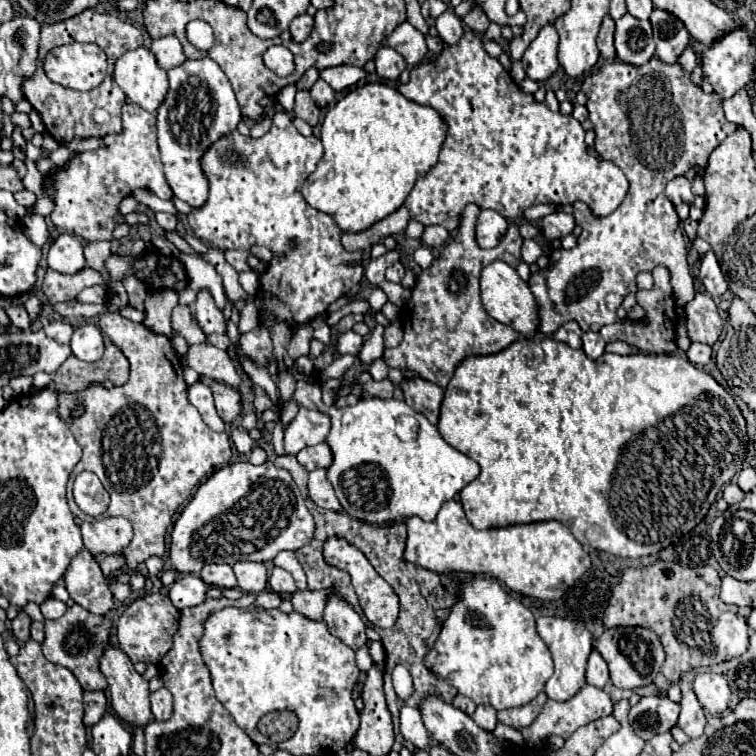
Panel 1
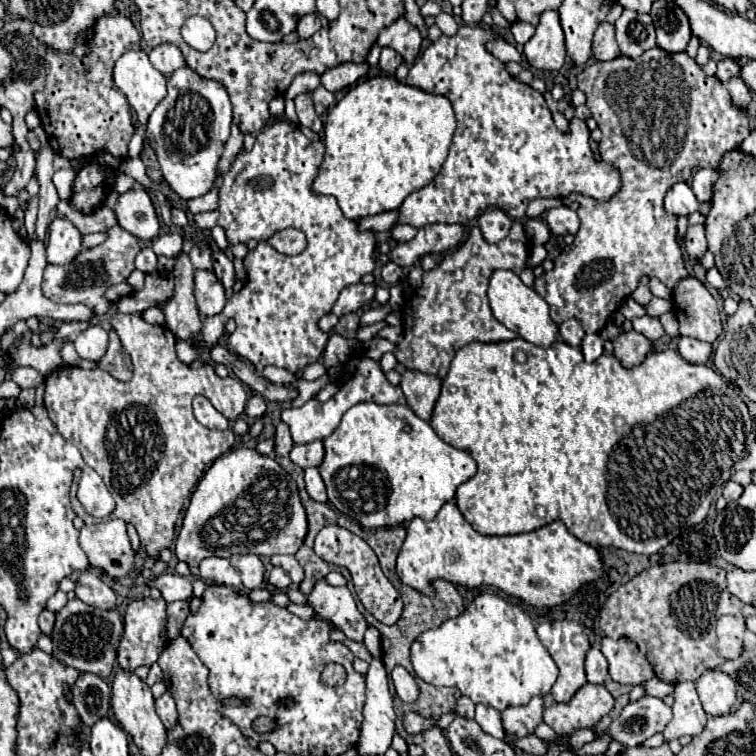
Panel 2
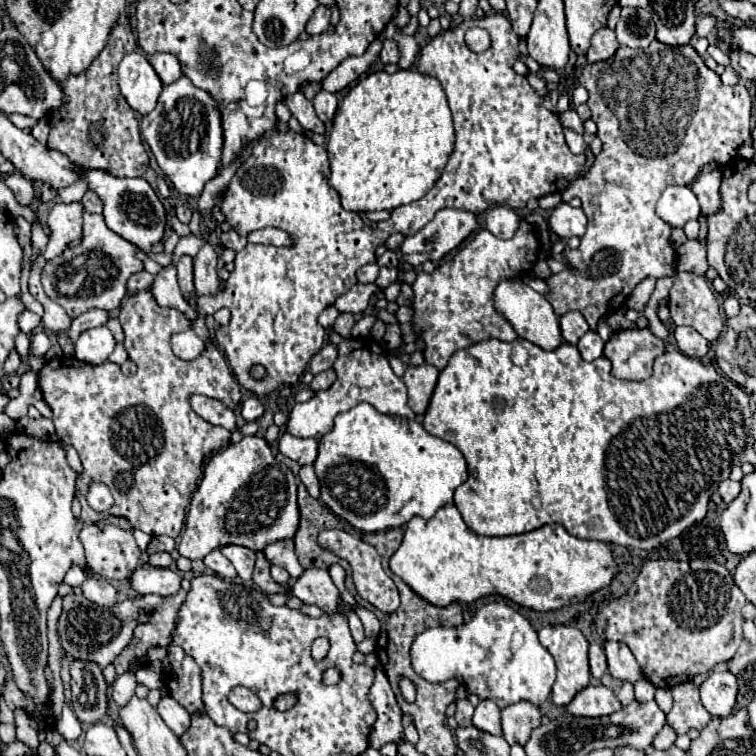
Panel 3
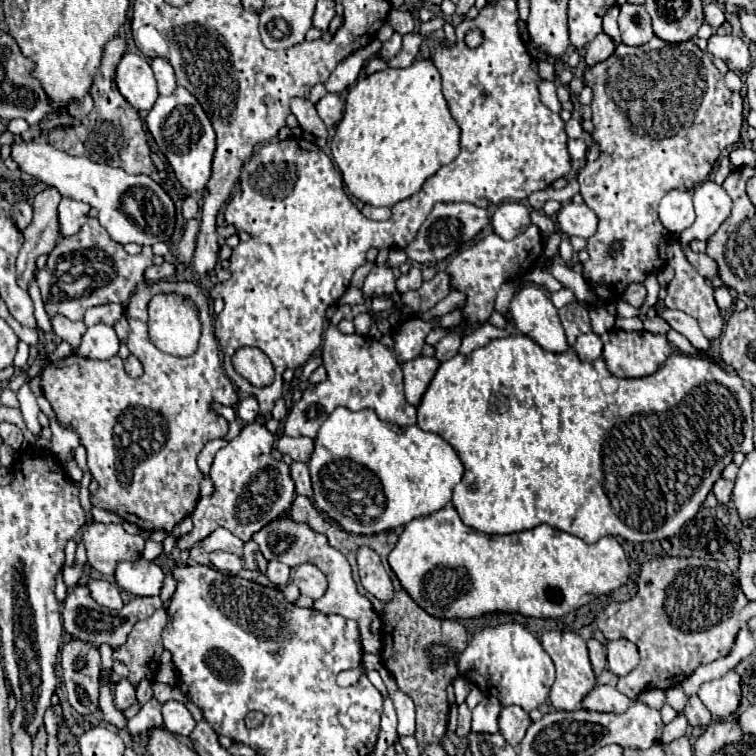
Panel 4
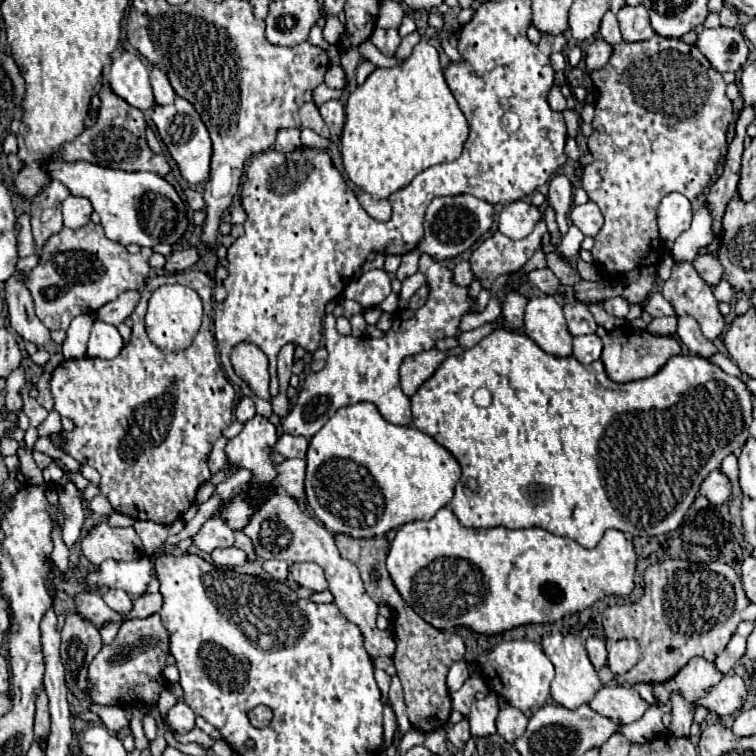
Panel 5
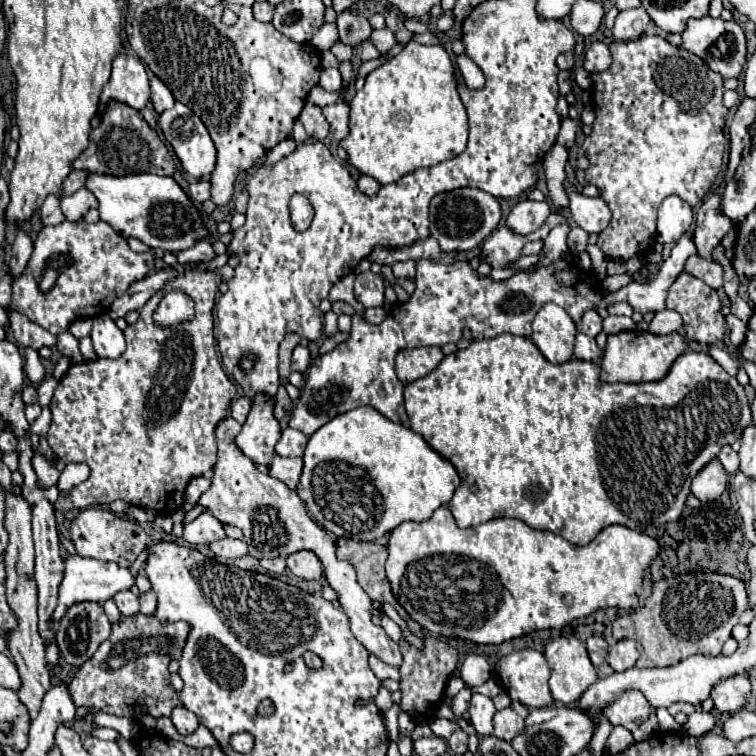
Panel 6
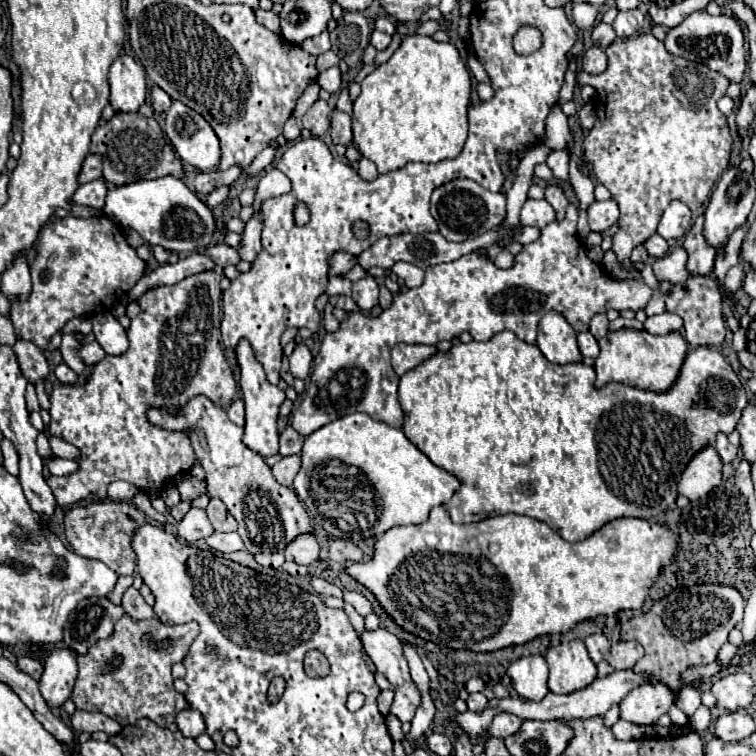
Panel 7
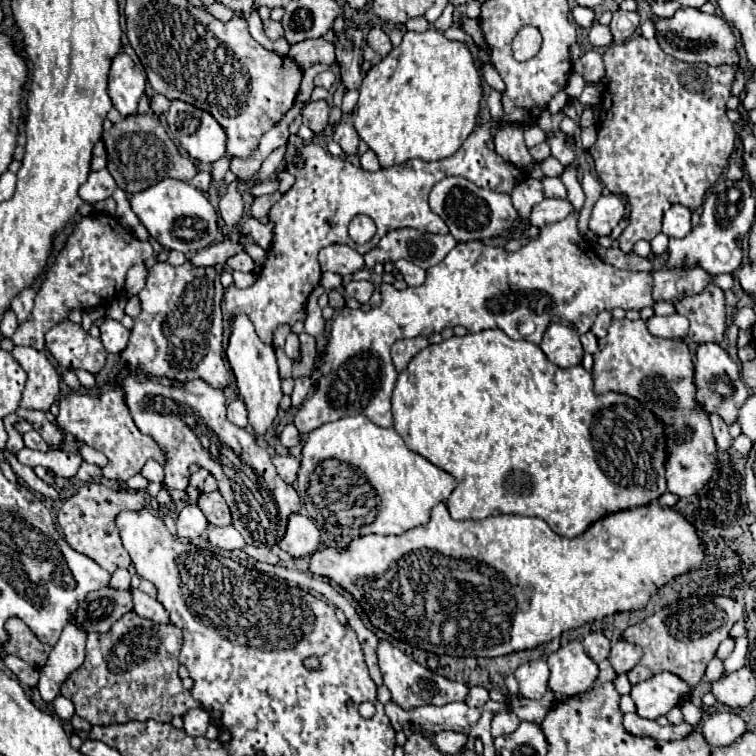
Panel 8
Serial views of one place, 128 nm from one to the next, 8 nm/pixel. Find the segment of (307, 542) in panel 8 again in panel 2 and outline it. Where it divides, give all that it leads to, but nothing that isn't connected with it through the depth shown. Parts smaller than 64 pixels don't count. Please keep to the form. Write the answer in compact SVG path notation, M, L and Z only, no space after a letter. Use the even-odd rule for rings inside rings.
M320 578L308 594L308 604L320 618L330 620L334 626L338 626L348 640L362 642L368 622L356 608L352 592L346 586L330 586L326 578Z

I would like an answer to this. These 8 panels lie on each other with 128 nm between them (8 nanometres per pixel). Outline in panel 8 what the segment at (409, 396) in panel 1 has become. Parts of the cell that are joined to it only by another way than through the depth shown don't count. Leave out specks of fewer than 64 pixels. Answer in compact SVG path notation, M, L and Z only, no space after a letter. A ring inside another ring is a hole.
M418 336L418 338L408 338L408 340L396 340L396 342L392 344L392 360L394 360L396 370L402 372L402 370L408 366L410 358L412 358L414 354L418 354L422 348L426 348L428 344L430 344L428 338L422 338L422 336Z

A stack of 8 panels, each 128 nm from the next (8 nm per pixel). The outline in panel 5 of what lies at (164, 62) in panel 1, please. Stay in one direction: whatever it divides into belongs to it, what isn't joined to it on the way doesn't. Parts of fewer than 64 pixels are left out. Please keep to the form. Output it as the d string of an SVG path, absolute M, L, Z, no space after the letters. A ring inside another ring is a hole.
M152 68L150 72L150 84L152 84L152 90L154 90L154 98L156 98L156 104L172 104L172 100L176 98L170 82L168 82L168 76L158 70L158 68Z

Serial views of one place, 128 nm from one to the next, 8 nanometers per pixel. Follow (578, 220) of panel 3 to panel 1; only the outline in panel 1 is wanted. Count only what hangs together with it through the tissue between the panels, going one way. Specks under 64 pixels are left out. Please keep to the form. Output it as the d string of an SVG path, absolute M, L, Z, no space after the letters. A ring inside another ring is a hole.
M556 210L548 216L542 218L542 232L548 240L556 240L556 238L564 238L574 230L576 222L572 214L566 214L562 210Z

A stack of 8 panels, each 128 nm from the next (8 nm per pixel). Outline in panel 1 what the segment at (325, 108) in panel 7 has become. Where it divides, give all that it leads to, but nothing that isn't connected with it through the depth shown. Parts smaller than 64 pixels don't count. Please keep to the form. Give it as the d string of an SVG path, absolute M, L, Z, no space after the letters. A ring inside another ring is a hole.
M298 90L296 92L296 108L294 108L294 114L298 118L302 118L304 122L308 122L310 126L316 126L318 120L320 120L320 110L318 106L312 102L310 94L306 90Z

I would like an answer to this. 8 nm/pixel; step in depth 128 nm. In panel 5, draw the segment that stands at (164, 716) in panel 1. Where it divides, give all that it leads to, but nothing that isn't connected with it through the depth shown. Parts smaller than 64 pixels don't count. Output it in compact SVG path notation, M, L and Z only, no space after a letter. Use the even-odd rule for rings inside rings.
M178 702L170 712L168 712L168 724L174 728L178 734L186 734L196 726L196 716L194 712L184 704Z

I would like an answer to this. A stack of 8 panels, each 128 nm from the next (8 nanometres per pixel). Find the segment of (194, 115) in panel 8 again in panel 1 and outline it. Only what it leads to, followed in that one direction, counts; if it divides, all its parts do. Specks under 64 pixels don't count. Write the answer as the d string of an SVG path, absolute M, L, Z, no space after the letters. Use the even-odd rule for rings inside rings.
M208 56L202 60L186 60L168 70L168 80L170 90L156 112L156 134L164 174L174 198L188 202L192 208L200 208L208 198L208 178L204 176L200 158L216 140L236 130L242 114L226 74Z

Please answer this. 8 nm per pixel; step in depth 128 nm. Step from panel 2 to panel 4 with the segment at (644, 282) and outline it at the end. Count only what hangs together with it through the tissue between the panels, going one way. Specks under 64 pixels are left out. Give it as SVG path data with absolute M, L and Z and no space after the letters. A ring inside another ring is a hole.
M642 282L640 284L630 284L626 288L626 292L620 296L620 300L628 302L628 304L632 304L636 308L640 308L644 304L644 300L646 300L646 288L644 288L644 284Z

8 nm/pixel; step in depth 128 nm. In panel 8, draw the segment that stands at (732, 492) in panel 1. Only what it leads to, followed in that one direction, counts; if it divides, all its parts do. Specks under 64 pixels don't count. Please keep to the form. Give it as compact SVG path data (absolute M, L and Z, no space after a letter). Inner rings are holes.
M612 320L604 346L594 354L594 392L618 392L640 400L654 416L664 420L668 432L668 490L680 498L688 498L702 490L716 470L716 442L708 414L696 404L692 354L682 340L664 340L652 336L644 320Z

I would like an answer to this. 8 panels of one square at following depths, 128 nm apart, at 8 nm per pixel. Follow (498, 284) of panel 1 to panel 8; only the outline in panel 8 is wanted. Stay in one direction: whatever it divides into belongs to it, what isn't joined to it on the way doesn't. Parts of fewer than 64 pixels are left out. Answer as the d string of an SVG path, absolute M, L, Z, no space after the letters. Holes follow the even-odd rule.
M562 324L548 326L540 342L540 348L548 356L548 360L560 368L578 366L584 356L580 336L572 328L562 326Z

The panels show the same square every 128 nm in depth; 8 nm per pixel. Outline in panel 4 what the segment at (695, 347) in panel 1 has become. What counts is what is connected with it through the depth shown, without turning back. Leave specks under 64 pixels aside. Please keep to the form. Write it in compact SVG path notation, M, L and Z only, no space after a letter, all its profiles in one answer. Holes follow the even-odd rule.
M666 306L660 308L660 316L676 330L680 332L682 336L686 336L692 346L696 346L698 350L708 350L710 348L710 340L702 334L700 326L696 324L696 320L692 316L688 316L686 312L680 312L680 310L670 310Z

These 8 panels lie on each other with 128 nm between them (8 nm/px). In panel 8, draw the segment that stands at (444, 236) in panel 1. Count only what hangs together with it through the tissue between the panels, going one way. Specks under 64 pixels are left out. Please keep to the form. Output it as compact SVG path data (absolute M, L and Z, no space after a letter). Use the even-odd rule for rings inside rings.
M450 176L440 180L432 192L430 192L430 208L434 214L438 214L450 228L450 234L460 242L470 240L488 240L496 236L504 236L508 230L514 228L518 220L518 212L512 206L512 200L508 194L492 192L478 188L466 178Z

